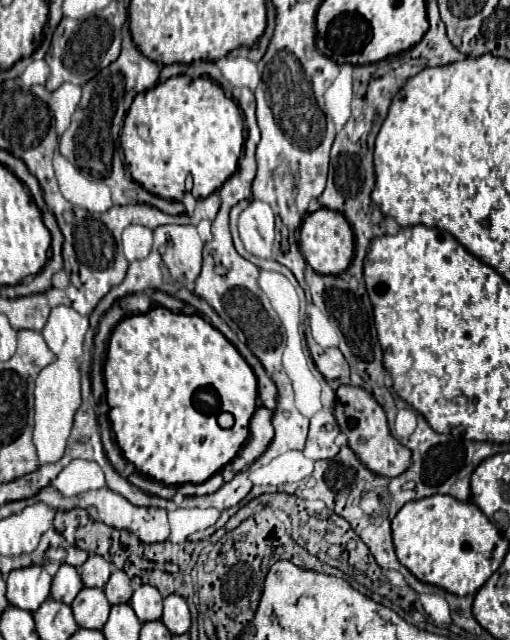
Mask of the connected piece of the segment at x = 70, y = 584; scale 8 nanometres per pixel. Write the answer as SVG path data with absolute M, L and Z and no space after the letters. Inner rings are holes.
M62 564L60 570L56 572L54 580L52 580L52 600L56 602L64 602L64 604L72 604L72 600L78 596L78 592L84 588L80 574L74 566L70 564Z

